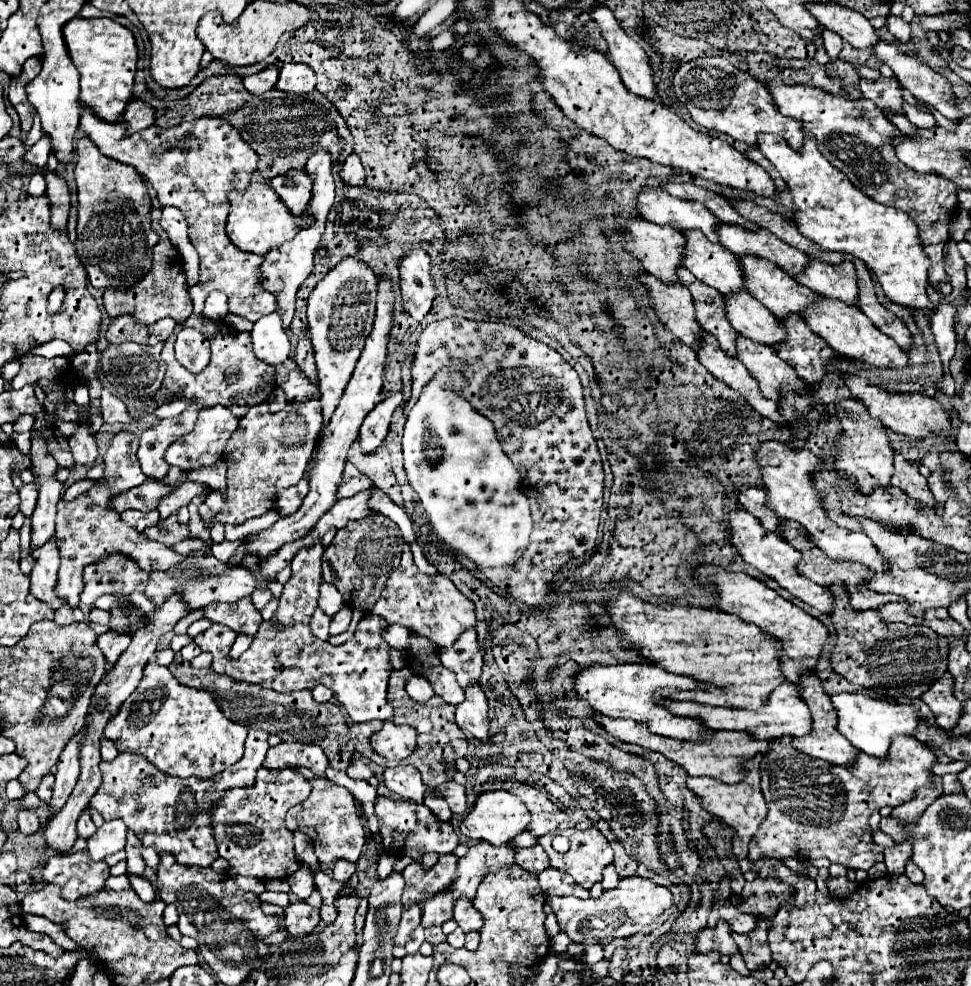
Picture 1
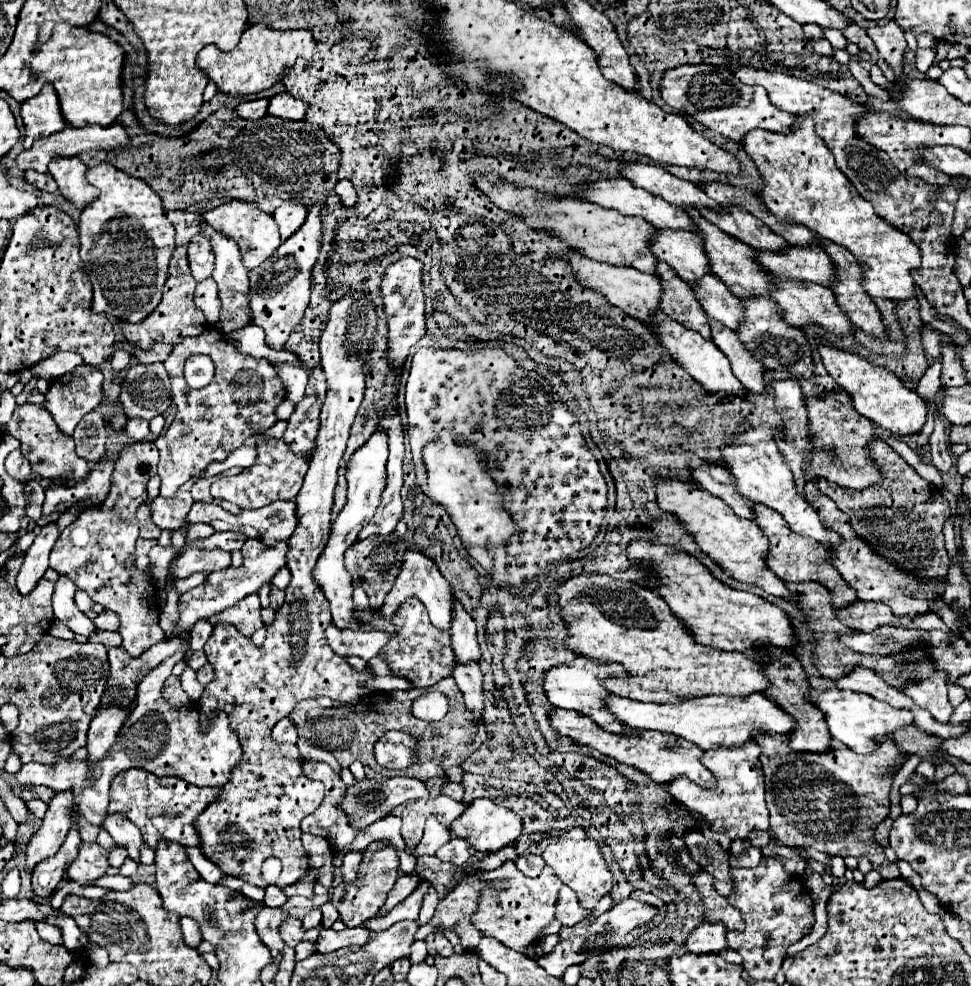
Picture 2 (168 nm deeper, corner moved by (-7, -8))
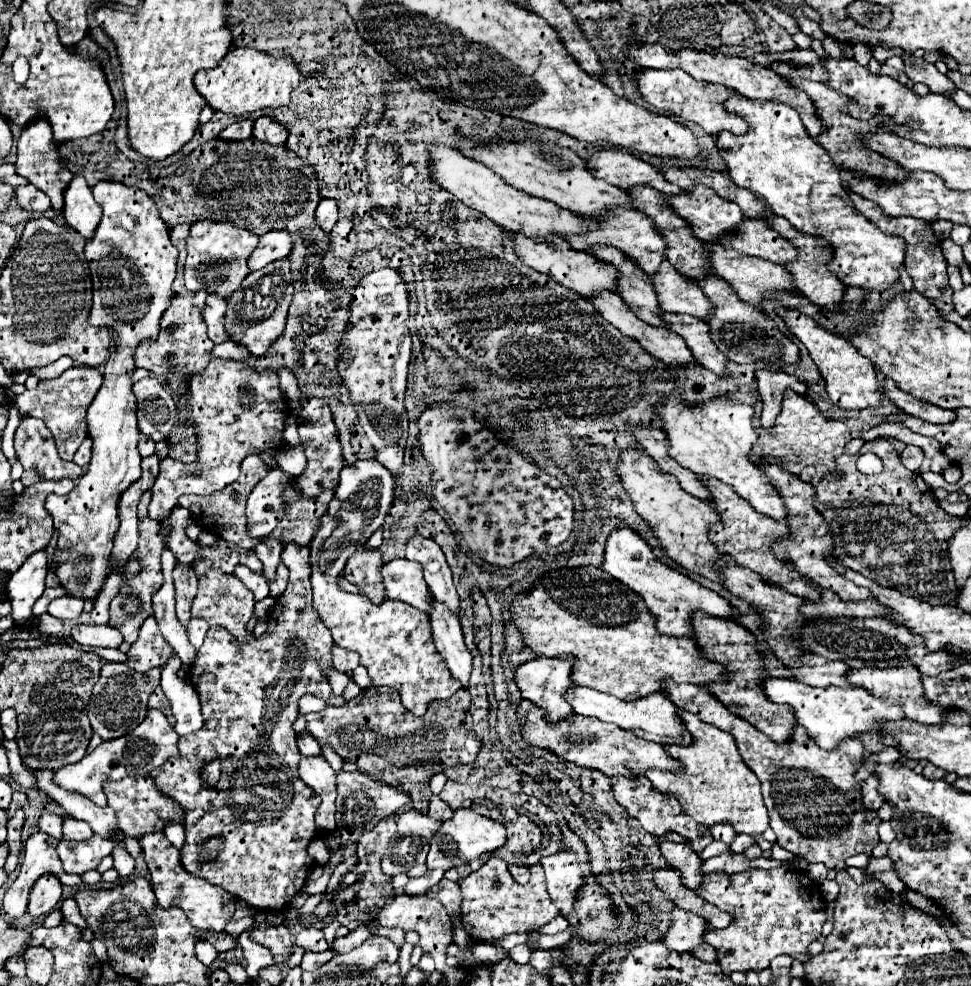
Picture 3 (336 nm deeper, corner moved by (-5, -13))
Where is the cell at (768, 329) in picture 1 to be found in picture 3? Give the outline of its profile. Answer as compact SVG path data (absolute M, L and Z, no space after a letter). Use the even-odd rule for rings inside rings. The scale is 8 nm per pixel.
M665 262L661 266L661 272L653 276L653 282L663 310L677 314L691 314L701 320L713 318L715 306L705 296L703 288L695 280L689 280L683 274L679 274L669 262Z

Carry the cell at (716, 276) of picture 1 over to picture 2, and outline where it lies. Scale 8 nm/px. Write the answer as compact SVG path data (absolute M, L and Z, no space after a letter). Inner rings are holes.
M659 231L651 243L655 257L665 261L683 281L691 283L709 271L701 239L691 231Z

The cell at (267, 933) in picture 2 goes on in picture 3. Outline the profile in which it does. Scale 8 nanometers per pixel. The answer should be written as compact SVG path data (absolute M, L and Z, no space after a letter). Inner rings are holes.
M251 916L241 918L241 920L229 920L227 926L225 926L225 932L231 934L231 936L239 936L243 930L247 930L251 926L253 926L253 918Z

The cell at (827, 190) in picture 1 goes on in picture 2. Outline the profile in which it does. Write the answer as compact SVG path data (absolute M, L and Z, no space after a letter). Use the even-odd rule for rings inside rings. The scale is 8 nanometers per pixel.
M797 115L795 123L791 125L789 135L765 131L765 129L753 129L753 131L749 131L749 135L745 135L741 139L741 145L747 151L747 155L753 159L753 163L755 163L761 179L763 179L761 199L775 217L779 217L781 221L805 225L811 231L819 233L821 237L849 249L863 269L863 273L861 273L863 289L871 297L885 297L885 299L891 299L891 301L915 297L911 269L921 265L921 253L919 253L917 245L903 231L897 231L887 221L883 221L879 215L875 215L871 203L867 203L855 191L855 187L845 179L845 175L837 169L831 151L827 149L823 139L819 139L819 135L815 135L811 119Z

